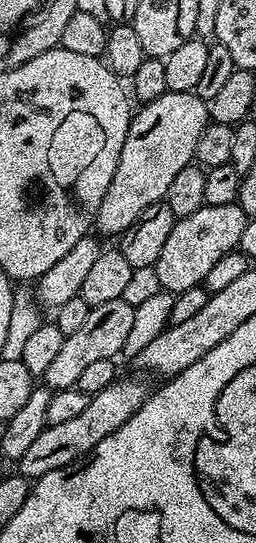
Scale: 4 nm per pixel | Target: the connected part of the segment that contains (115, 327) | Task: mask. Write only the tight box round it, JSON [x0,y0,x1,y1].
[43,299,135,390]

